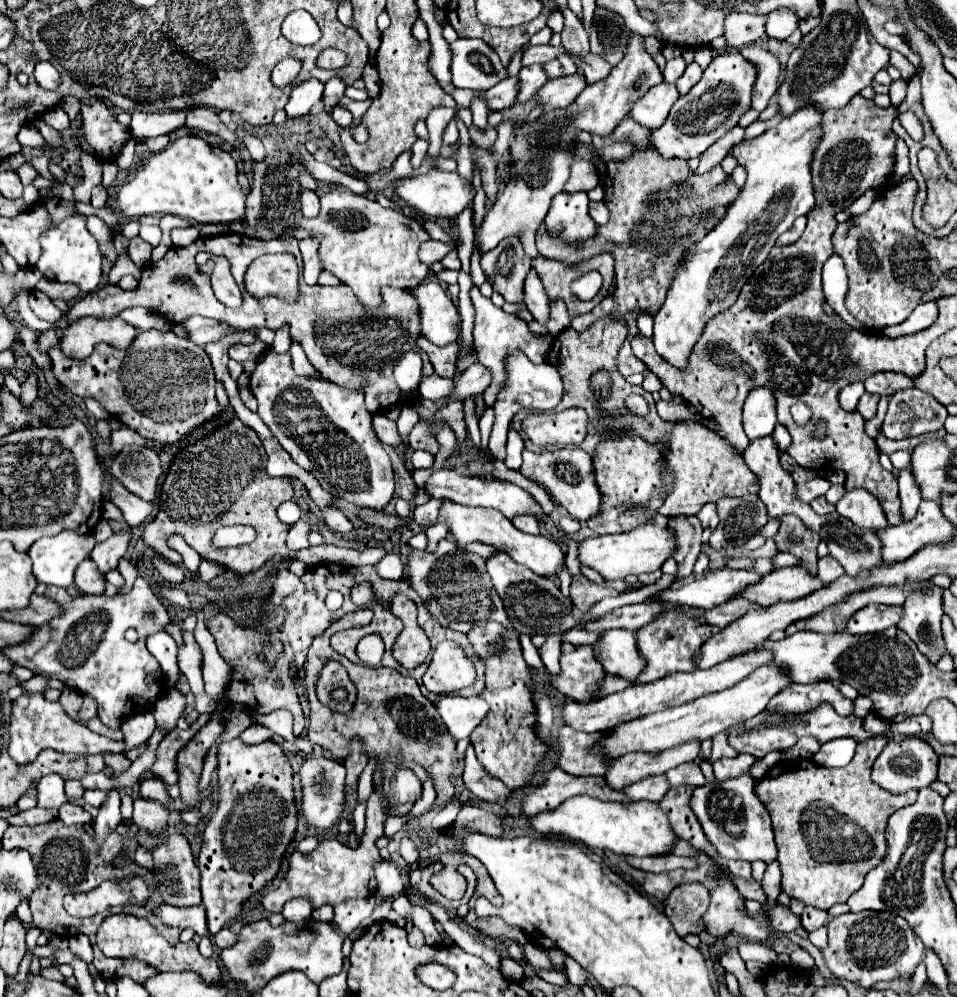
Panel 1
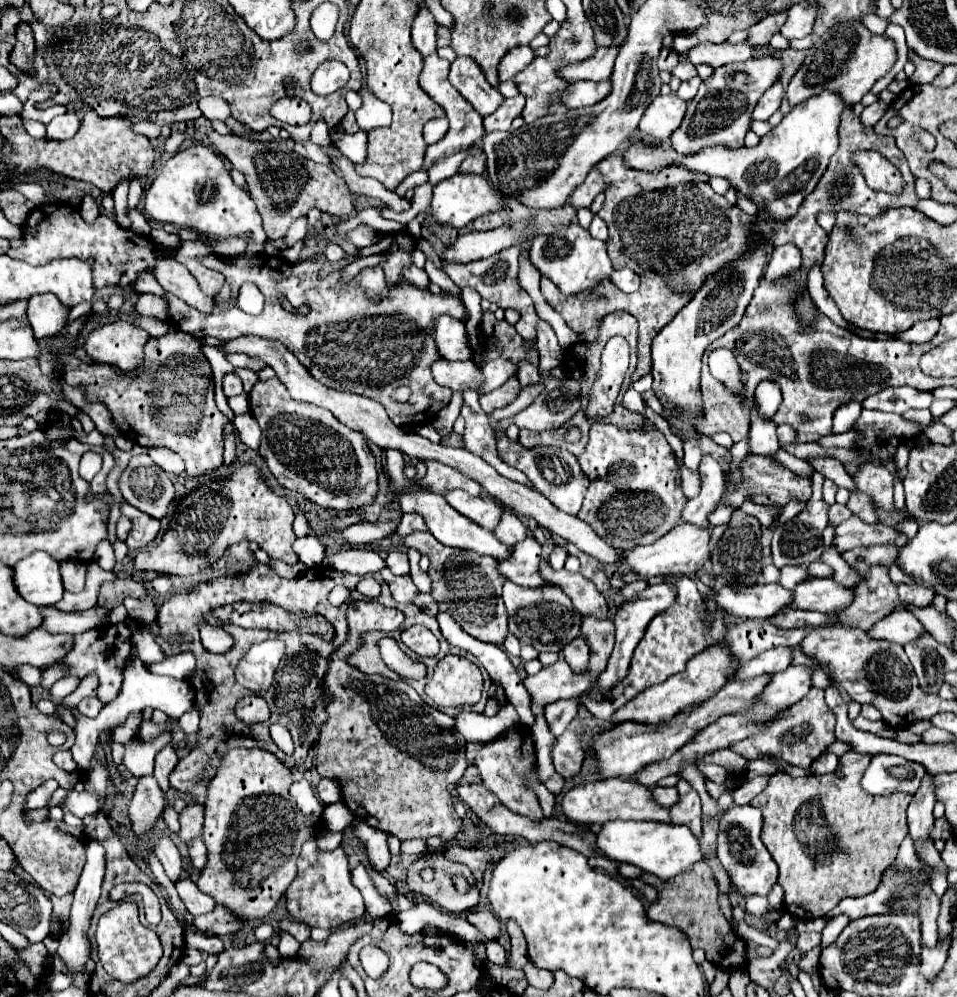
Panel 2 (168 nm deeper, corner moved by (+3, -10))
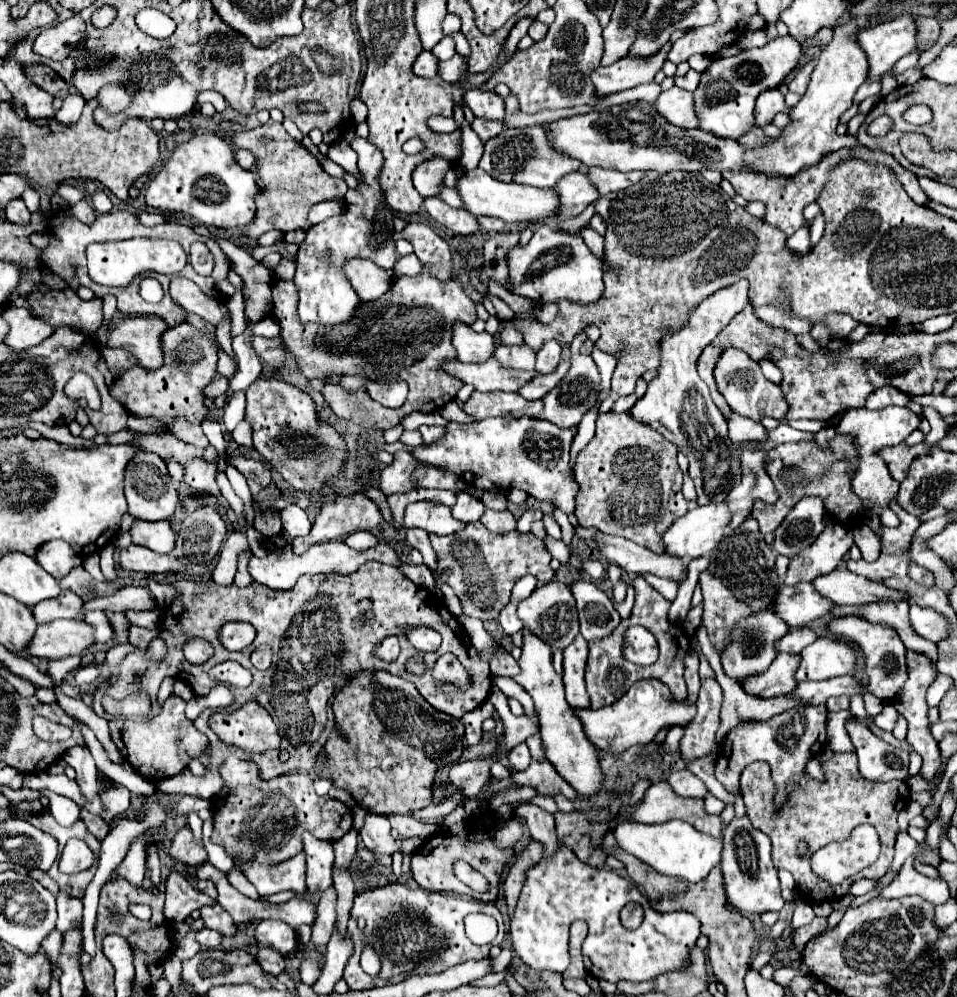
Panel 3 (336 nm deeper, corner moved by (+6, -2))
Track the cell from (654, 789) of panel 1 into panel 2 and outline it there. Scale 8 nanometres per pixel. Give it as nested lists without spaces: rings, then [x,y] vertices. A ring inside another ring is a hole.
[[[656,786],[656,788],[652,788],[652,798],[660,804],[660,806],[672,806],[672,804],[676,804],[676,800],[678,800],[678,792],[676,792],[676,788],[662,788],[662,786]]]

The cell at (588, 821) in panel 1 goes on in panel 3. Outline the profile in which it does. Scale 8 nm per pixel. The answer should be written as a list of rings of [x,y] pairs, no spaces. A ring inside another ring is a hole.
[[[671,820],[671,822],[663,822],[663,824],[623,822],[615,828],[613,834],[625,852],[637,856],[639,860],[653,866],[657,872],[661,872],[665,876],[683,878],[693,884],[707,878],[711,868],[721,864],[723,840],[703,834],[687,822],[679,822],[679,820]]]

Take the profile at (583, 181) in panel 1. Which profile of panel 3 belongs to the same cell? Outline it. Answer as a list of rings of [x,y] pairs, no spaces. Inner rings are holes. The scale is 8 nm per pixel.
[[[589,168],[587,170],[589,178],[597,186],[599,194],[609,194],[609,192],[619,192],[625,190],[627,186],[639,182],[645,178],[645,172],[619,172],[619,170],[603,170],[603,168]]]

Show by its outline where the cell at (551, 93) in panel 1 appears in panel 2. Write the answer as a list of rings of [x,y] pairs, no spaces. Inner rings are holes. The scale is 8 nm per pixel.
[[[582,80],[576,84],[570,84],[562,94],[560,94],[560,106],[570,110],[570,108],[582,108],[582,106],[592,106],[600,102],[606,94],[610,92],[610,82],[590,82]]]

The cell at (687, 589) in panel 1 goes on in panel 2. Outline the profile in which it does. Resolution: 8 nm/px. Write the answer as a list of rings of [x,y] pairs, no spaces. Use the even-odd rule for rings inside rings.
[[[780,584],[722,586],[720,592],[714,592],[716,608],[738,618],[768,618],[786,608],[790,598],[792,592]]]

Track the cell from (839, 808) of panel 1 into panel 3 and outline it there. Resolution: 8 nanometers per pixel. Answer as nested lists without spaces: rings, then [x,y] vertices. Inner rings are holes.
[[[835,754],[829,762],[825,762],[823,772],[827,776],[827,782],[819,782],[811,776],[795,776],[795,790],[789,790],[791,798],[787,802],[787,806],[783,810],[775,810],[775,802],[773,802],[773,794],[775,794],[775,786],[769,774],[769,766],[765,762],[753,762],[751,766],[747,766],[741,774],[741,790],[743,790],[743,800],[747,806],[747,816],[751,820],[751,824],[761,830],[763,834],[767,834],[771,838],[773,844],[773,864],[777,870],[785,868],[795,876],[795,882],[803,894],[803,898],[807,898],[807,894],[811,898],[817,900],[831,900],[837,896],[845,896],[849,886],[859,880],[859,878],[881,878],[887,868],[891,866],[893,860],[893,846],[895,846],[895,838],[897,838],[897,814],[901,812],[901,808],[907,804],[907,796],[909,796],[909,786],[903,782],[867,782],[857,768],[857,756],[855,754]],[[857,824],[871,824],[881,840],[881,856],[879,860],[861,870],[859,874],[851,876],[849,880],[831,886],[821,882],[822,879],[811,868],[811,854],[815,854],[819,848],[827,846],[829,842],[837,842],[843,840],[851,834],[851,830]],[[799,840],[807,840],[809,842],[809,852],[805,858],[797,856],[797,842]]]

